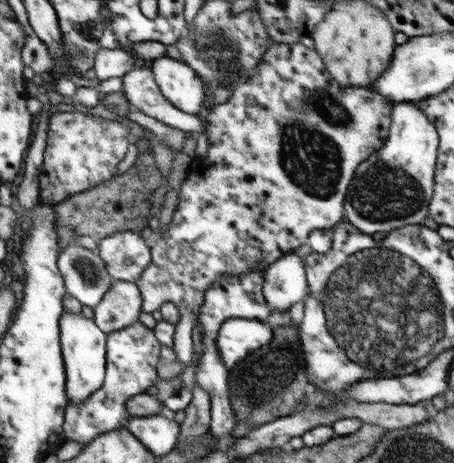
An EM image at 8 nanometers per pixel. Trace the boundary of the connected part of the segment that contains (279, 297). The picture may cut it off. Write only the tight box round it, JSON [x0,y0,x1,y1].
[264,252,307,311]

